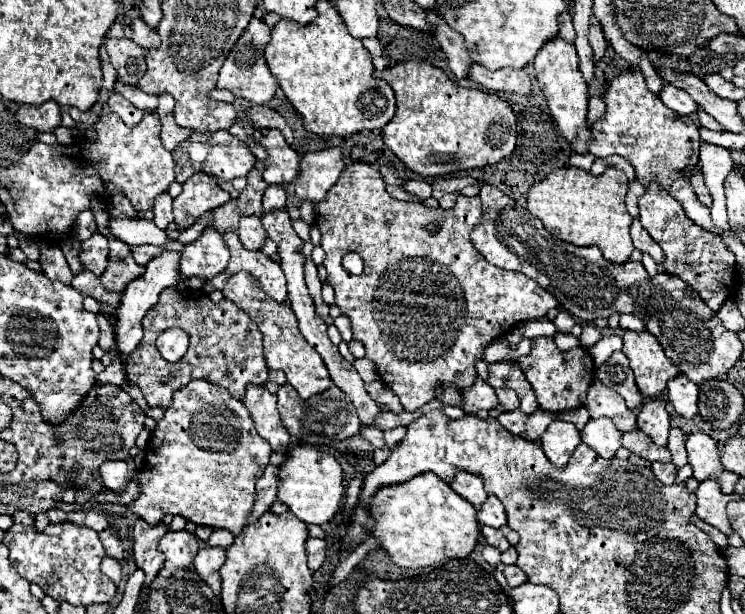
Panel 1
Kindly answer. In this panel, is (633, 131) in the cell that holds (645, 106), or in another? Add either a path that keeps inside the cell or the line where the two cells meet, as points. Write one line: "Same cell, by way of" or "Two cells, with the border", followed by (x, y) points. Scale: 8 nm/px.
Same cell, by way of (643, 120)

